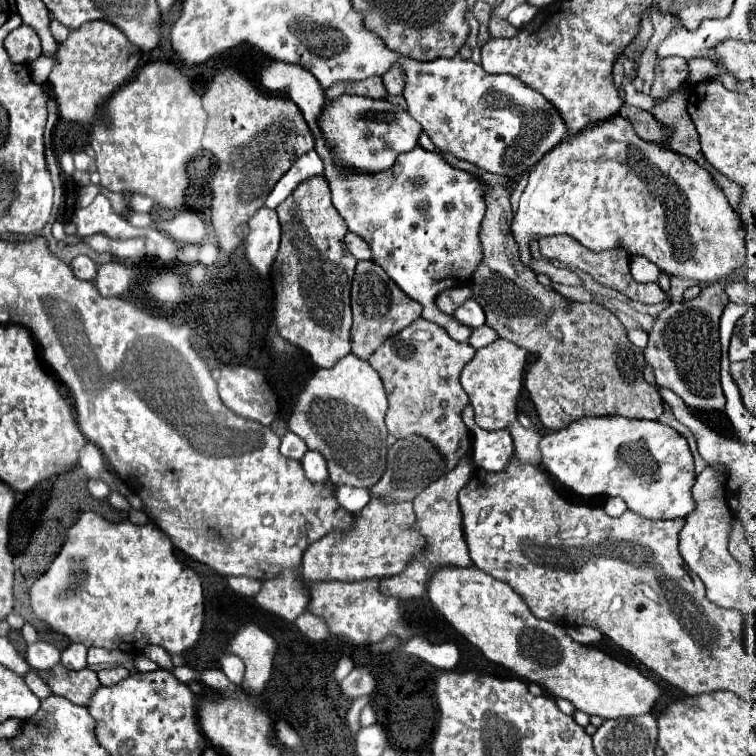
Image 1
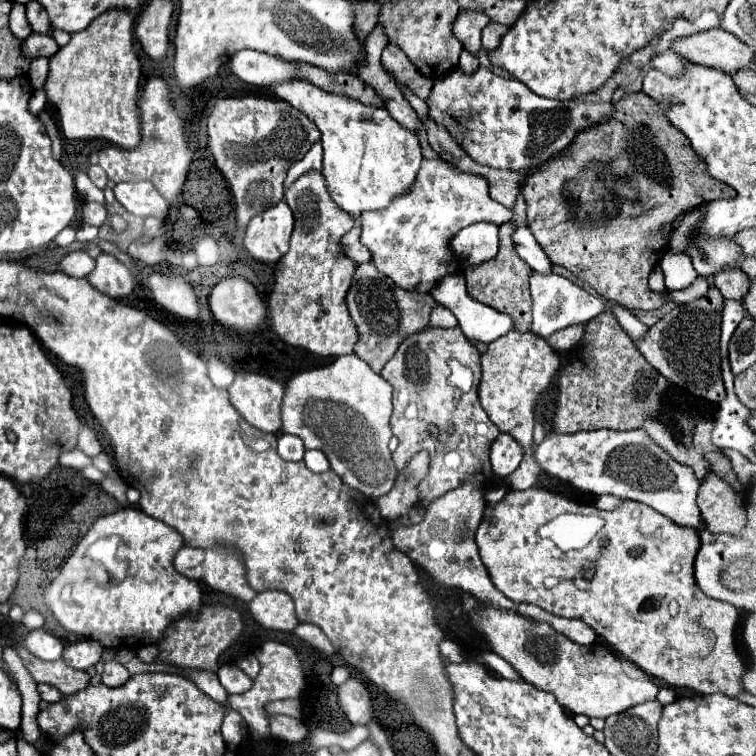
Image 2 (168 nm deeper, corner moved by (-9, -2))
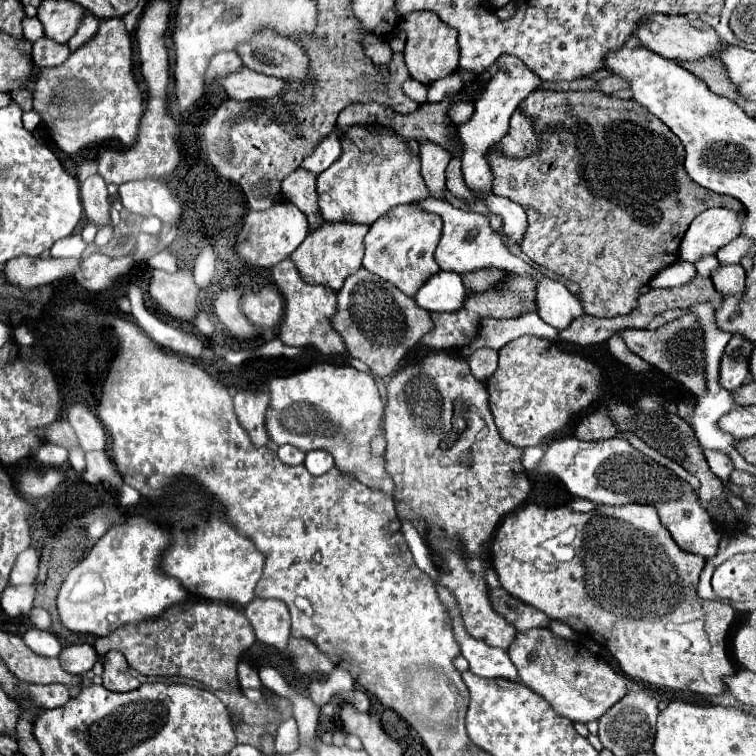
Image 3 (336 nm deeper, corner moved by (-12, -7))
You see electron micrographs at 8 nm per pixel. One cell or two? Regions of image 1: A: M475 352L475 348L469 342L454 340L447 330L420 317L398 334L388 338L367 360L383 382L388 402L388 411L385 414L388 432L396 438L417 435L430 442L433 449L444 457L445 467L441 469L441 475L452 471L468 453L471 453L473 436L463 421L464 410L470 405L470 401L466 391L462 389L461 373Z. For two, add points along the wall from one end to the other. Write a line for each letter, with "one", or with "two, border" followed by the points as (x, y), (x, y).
A: one

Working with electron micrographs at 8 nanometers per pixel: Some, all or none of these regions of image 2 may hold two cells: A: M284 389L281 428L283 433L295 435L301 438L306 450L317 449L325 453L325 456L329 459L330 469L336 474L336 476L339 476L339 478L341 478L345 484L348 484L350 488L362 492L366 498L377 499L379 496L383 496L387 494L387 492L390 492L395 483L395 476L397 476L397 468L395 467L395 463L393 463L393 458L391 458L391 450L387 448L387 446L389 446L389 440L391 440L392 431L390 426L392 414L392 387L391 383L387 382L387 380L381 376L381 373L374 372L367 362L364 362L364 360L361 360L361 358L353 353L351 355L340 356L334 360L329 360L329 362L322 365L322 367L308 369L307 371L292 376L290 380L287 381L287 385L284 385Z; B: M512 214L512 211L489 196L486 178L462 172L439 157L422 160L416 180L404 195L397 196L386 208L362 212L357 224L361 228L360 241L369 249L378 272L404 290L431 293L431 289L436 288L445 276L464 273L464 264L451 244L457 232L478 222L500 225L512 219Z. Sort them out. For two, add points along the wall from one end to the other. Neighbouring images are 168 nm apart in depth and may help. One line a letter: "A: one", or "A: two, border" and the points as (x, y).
A: one
B: one

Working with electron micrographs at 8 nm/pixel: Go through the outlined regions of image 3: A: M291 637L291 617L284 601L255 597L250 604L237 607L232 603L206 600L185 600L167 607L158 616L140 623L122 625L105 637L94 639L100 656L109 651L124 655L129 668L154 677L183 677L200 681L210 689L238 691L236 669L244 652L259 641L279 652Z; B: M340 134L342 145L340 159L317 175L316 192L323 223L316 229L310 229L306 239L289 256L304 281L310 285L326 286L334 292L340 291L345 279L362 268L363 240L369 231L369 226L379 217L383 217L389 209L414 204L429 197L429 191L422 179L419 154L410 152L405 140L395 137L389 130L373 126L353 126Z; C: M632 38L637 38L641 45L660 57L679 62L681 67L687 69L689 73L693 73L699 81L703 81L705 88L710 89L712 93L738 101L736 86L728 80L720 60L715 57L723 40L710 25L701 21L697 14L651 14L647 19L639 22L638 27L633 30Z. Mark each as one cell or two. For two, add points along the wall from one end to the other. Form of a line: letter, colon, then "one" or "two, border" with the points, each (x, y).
A: two, border (242, 607), (242, 612), (257, 640)
B: two, border (323, 221), (343, 221), (366, 224), (368, 226)
C: two, border (714, 56), (709, 55), (695, 60), (678, 61)

